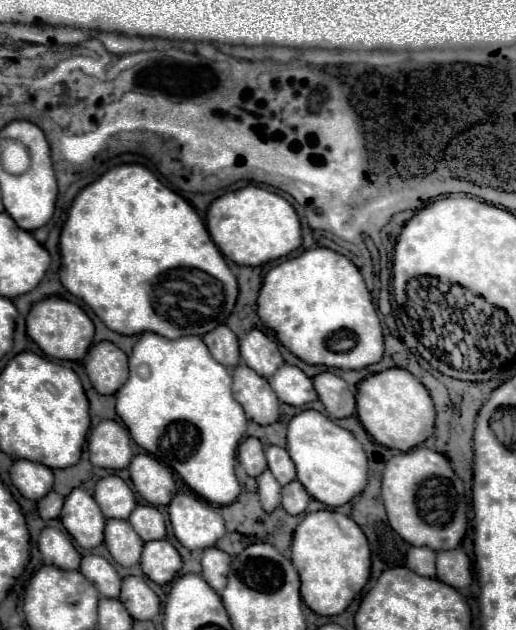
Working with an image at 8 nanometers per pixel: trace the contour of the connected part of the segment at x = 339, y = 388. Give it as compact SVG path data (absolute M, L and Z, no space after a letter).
M325 371L325 373L319 373L317 377L313 377L313 385L315 385L315 391L317 391L321 403L325 405L327 413L333 419L351 417L355 413L353 395L349 393L347 383L341 377Z

